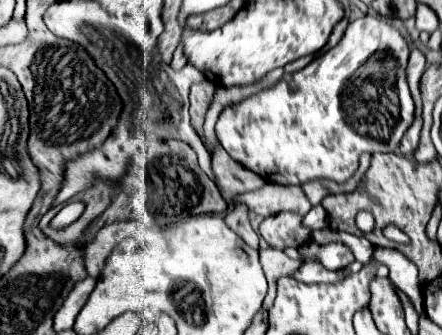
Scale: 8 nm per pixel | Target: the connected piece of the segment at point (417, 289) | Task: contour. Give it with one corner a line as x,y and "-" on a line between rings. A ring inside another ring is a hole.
374,247
374,259
378,263
384,263
390,269
390,281
400,287
414,303
416,311
424,311
424,293
422,293
422,283
418,279
418,269
416,265
406,259
400,251
396,249
386,249
386,247

